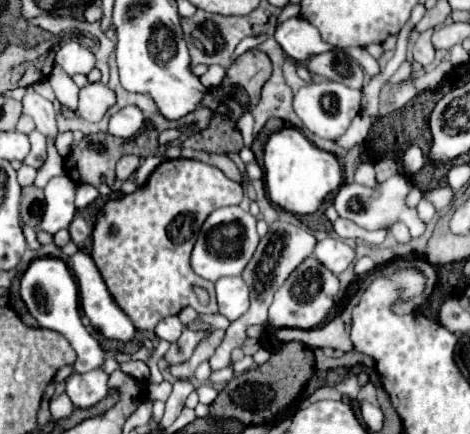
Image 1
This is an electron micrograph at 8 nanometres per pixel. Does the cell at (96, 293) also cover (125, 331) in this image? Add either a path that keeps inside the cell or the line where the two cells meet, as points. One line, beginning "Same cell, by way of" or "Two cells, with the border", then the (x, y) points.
Same cell, by way of (109, 311)

